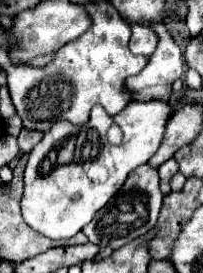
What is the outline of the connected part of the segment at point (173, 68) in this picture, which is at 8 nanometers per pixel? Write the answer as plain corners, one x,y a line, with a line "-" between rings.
171,17
159,23
147,24
159,35
157,51
149,57
145,69
127,79
127,87
135,93
135,101
151,101
151,99
169,99
173,81
181,79
185,69
185,59
173,41
167,25
174,21

